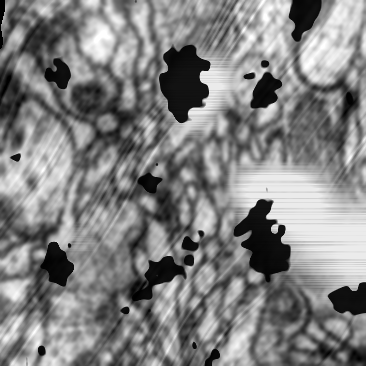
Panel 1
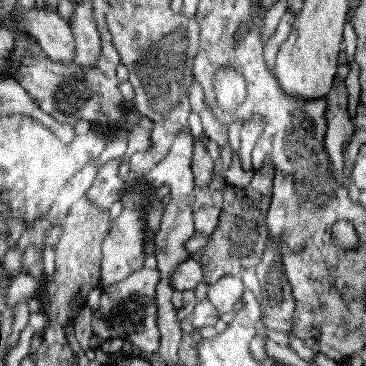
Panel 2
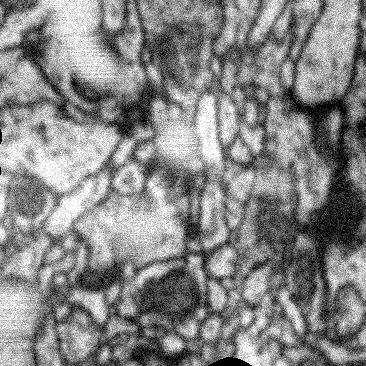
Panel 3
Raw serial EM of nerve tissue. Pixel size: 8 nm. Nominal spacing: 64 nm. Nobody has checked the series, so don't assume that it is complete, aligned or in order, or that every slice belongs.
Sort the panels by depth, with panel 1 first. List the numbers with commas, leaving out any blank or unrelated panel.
1, 2, 3

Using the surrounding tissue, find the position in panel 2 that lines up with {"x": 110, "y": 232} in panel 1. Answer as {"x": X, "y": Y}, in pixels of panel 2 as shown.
{"x": 87, "y": 234}

